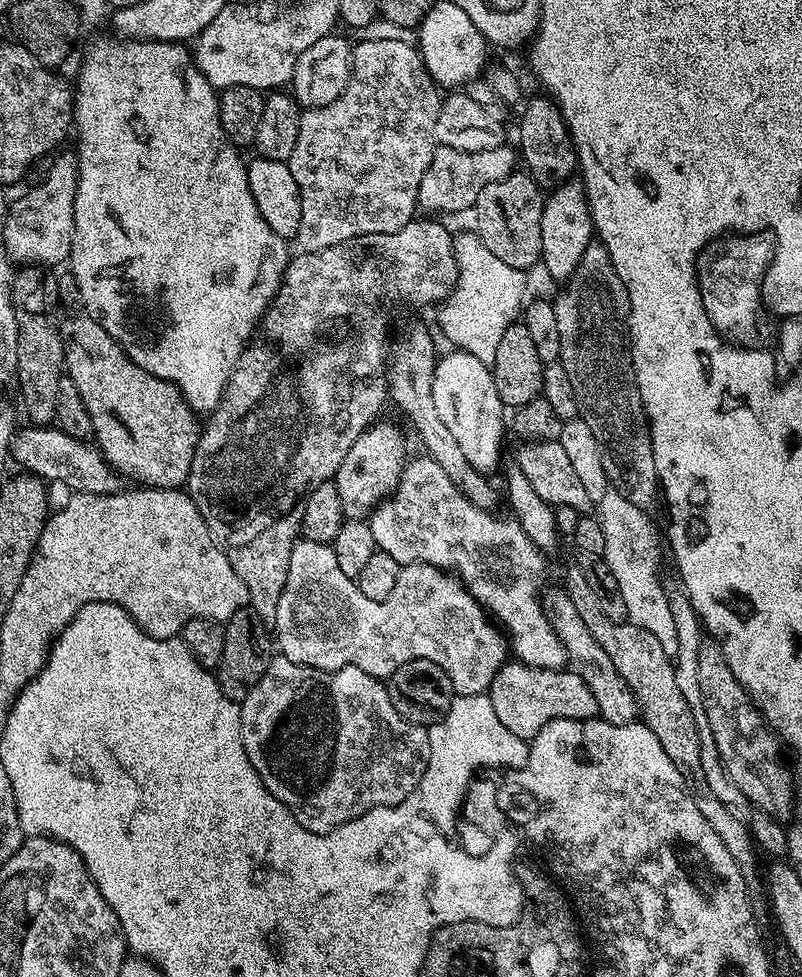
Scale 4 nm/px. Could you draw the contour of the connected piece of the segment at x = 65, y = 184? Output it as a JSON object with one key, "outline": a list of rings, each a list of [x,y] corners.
{"outline":[[[61,151],[56,161],[48,168],[41,184],[36,184],[25,196],[20,196],[12,204],[8,217],[4,220],[2,243],[6,246],[8,259],[20,266],[53,266],[69,259],[74,238],[74,194],[78,190],[78,170],[75,151]]]}

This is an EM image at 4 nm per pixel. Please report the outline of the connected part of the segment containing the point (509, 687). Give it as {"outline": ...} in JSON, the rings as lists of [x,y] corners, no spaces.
{"outline":[[[506,662],[494,674],[492,685],[487,693],[490,702],[494,702],[494,714],[518,738],[531,741],[533,736],[546,726],[546,722],[558,718],[574,718],[575,720],[591,720],[597,715],[594,694],[590,694],[590,686],[578,678],[570,670],[558,668],[532,668],[529,664]]]}

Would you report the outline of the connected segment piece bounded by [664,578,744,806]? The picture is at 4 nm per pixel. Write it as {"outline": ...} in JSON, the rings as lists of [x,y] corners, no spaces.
{"outline":[[[672,578],[664,584],[664,592],[670,602],[670,614],[674,614],[674,630],[678,638],[678,650],[674,657],[678,687],[686,698],[692,711],[694,724],[698,732],[698,746],[700,747],[700,768],[704,775],[704,784],[716,799],[729,806],[736,806],[744,800],[742,790],[734,786],[734,782],[726,774],[722,758],[718,754],[718,742],[714,742],[714,734],[710,730],[710,722],[706,719],[706,710],[702,710],[702,689],[698,686],[698,646],[702,639],[702,625],[694,606],[688,601],[688,593],[684,591],[679,579]]]}

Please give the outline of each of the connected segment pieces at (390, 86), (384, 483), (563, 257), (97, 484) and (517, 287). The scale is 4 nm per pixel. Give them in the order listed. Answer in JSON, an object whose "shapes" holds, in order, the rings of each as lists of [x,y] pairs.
{"shapes":[[[[364,41],[352,48],[349,84],[336,101],[320,109],[303,109],[298,142],[287,164],[298,186],[301,224],[295,243],[299,251],[317,252],[366,234],[402,230],[418,212],[418,189],[438,147],[436,127],[442,92],[413,45],[398,41]]],[[[377,419],[368,425],[365,432],[358,434],[354,446],[346,450],[346,458],[342,458],[342,466],[338,466],[336,471],[334,482],[338,486],[345,520],[367,521],[372,511],[392,494],[400,481],[409,455],[408,444],[404,441],[403,430],[384,419]]],[[[569,178],[547,193],[542,210],[542,250],[539,263],[559,282],[567,282],[574,274],[586,246],[593,243],[594,229],[588,195],[579,179]]],[[[28,424],[19,427],[12,436],[9,457],[24,466],[25,471],[46,482],[58,482],[68,488],[72,494],[92,493],[106,494],[121,491],[123,477],[106,462],[105,458],[87,441],[71,438],[56,426]]],[[[478,238],[473,239],[470,262],[458,262],[456,287],[453,288],[452,295],[435,311],[437,310],[436,320],[440,323],[440,332],[452,343],[451,347],[466,354],[474,354],[478,362],[490,366],[494,362],[498,341],[502,339],[506,326],[517,323],[526,295],[524,296],[525,273],[521,269],[500,264],[500,277],[497,280],[492,276],[484,276],[484,260],[486,261],[487,256],[484,243]]]]}

